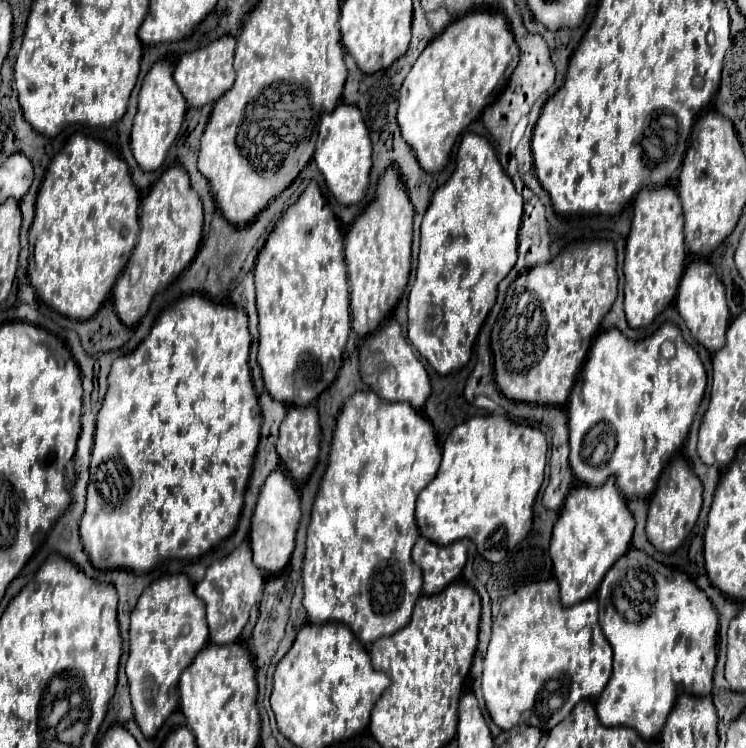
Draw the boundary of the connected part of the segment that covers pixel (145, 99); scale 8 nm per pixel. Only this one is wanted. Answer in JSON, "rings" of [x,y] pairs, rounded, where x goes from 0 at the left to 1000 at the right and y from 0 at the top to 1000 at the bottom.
{"rings":[[[212,80],[204,88],[204,94],[196,99],[193,112],[188,118],[185,150],[180,158],[177,184],[174,184],[174,198],[177,198],[177,206],[180,206],[188,227],[206,230],[220,219],[223,206],[231,198],[231,193],[241,176],[249,147],[252,147],[252,139],[249,139],[241,118],[236,118],[236,110],[231,107],[231,88],[223,80]]]}

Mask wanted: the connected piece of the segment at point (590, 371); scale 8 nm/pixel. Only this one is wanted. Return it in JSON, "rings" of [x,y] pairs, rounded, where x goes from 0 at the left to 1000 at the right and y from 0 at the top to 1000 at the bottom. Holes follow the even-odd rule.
{"rings":[[[893,430],[871,452],[853,457],[834,449],[828,439],[799,449],[780,495],[777,516],[767,519],[761,537],[764,623],[772,642],[783,644],[786,650],[804,650],[823,636],[826,650],[836,663],[853,663],[861,668],[871,666],[879,655],[885,631],[922,586],[925,570],[946,524],[946,513],[949,503],[936,471],[917,457],[912,439],[901,430]],[[893,455],[906,460],[906,473],[898,481],[885,473],[885,463]]]}

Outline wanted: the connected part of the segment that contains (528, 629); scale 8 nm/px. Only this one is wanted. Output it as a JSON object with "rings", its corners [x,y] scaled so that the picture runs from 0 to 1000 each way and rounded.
{"rings":[[[729,775],[694,786],[676,799],[673,813],[660,837],[660,856],[649,877],[646,925],[654,955],[673,976],[686,976],[692,968],[708,968],[729,979],[751,968],[777,936],[802,933],[820,904],[820,866],[802,834],[799,802],[783,802],[764,813],[751,807],[748,778]]]}

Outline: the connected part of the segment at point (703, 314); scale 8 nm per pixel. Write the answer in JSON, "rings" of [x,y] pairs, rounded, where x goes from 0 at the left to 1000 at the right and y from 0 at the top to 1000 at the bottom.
{"rings":[[[936,348],[936,350],[925,350],[917,369],[912,376],[909,385],[909,398],[906,398],[906,412],[914,422],[914,428],[920,430],[920,436],[925,439],[928,449],[952,471],[960,471],[971,463],[971,449],[976,441],[976,428],[979,428],[979,417],[976,417],[976,406],[973,406],[973,393],[971,393],[971,380],[965,377],[957,356],[946,348]]]}

